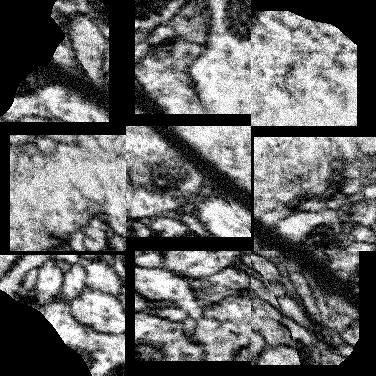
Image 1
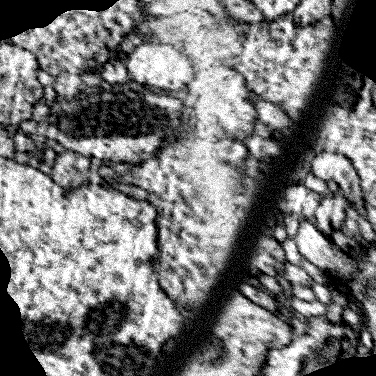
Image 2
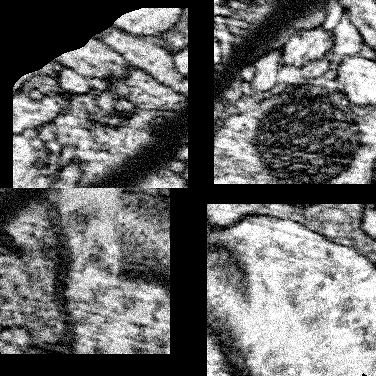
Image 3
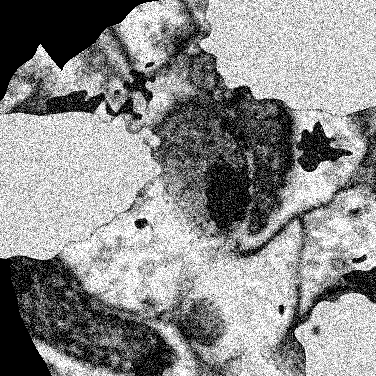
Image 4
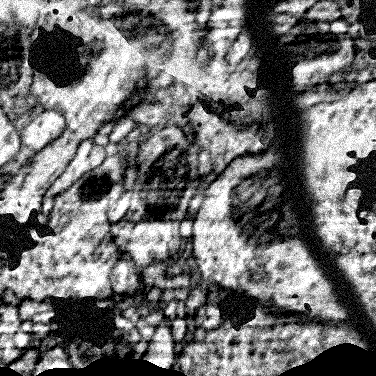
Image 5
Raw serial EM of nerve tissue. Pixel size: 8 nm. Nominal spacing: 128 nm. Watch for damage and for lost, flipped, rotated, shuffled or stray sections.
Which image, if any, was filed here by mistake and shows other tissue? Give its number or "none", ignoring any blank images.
4

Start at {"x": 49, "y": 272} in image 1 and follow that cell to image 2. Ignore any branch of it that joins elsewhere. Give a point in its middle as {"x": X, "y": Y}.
{"x": 332, "y": 209}

